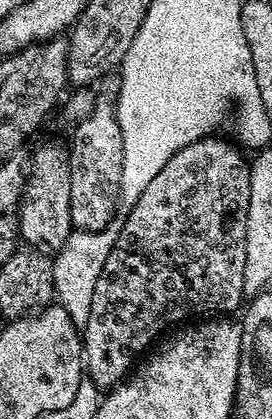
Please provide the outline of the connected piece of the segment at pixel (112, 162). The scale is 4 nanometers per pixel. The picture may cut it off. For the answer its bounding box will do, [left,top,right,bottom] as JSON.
[68,73,122,232]

